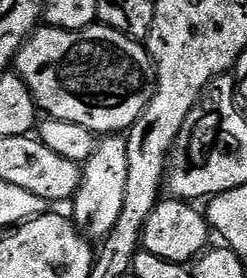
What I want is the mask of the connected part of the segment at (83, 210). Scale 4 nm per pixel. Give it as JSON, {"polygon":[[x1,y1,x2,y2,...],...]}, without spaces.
{"polygon":[[107,135,96,144,95,153,82,166,81,172,83,178,79,184,79,190,73,198,75,205,75,214,73,220,75,228,83,234,84,237,92,242,102,242,103,238,113,231,117,218,121,216,121,203,125,203,125,179,129,179,129,155,127,154,127,139,123,135]]}

